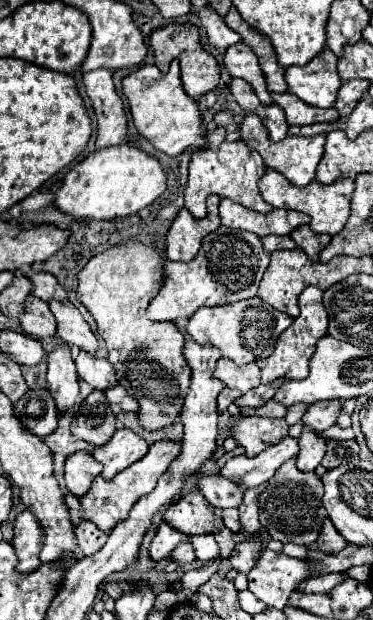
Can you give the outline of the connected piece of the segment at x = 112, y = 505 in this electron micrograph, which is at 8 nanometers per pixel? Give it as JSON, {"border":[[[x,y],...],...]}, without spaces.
{"border":[[[161,439],[155,441],[153,445],[149,445],[149,451],[143,459],[139,459],[135,465],[127,467],[125,471],[117,473],[113,479],[103,479],[101,475],[95,479],[91,491],[87,493],[87,497],[81,499],[81,519],[89,519],[93,521],[99,529],[103,531],[111,531],[119,521],[123,521],[129,513],[129,509],[135,505],[135,501],[143,495],[147,495],[157,479],[167,471],[167,467],[173,463],[173,459],[177,459],[181,451],[181,443],[179,441],[171,441],[171,439]]]}

